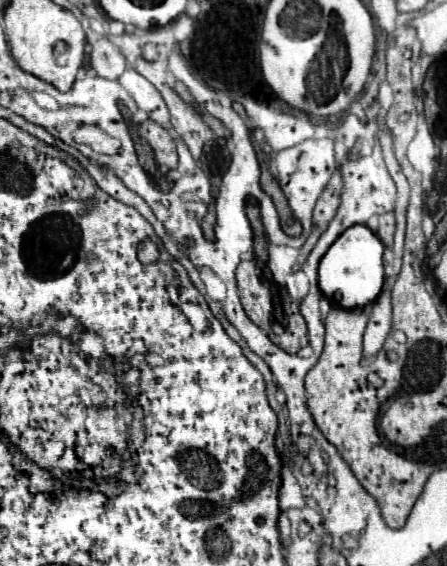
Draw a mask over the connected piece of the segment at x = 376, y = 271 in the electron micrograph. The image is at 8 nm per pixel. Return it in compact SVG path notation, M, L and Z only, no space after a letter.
M366 226L348 228L324 254L318 270L318 286L322 294L344 310L364 308L372 304L384 286L384 264L382 264L384 244L382 240Z

